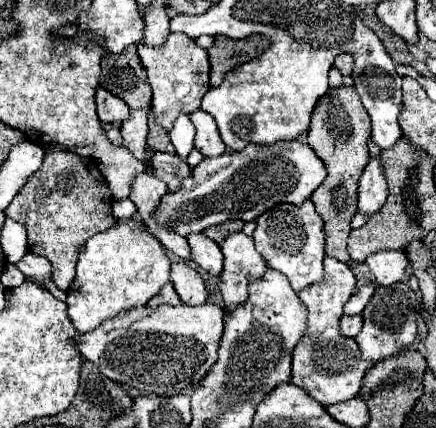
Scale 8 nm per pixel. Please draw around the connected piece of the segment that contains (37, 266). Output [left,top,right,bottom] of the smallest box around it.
[16,252,66,302]

